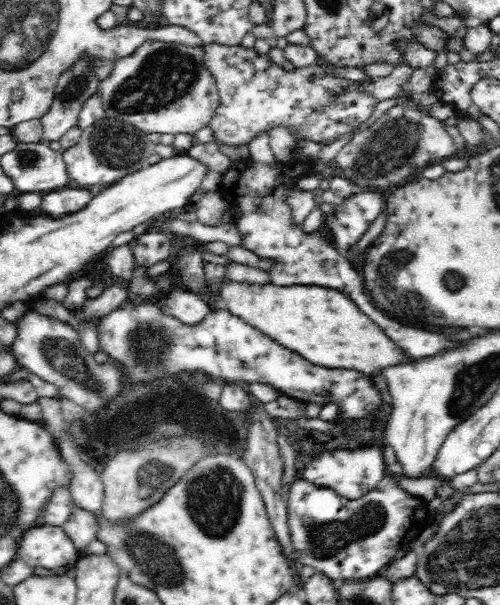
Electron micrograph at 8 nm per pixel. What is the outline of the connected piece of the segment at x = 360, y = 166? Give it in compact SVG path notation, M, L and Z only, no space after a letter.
M395 104L381 114L374 125L359 132L343 146L334 160L341 175L355 190L367 192L367 189L389 189L413 175L418 177L429 163L452 157L455 153L459 153L455 139L437 117Z

